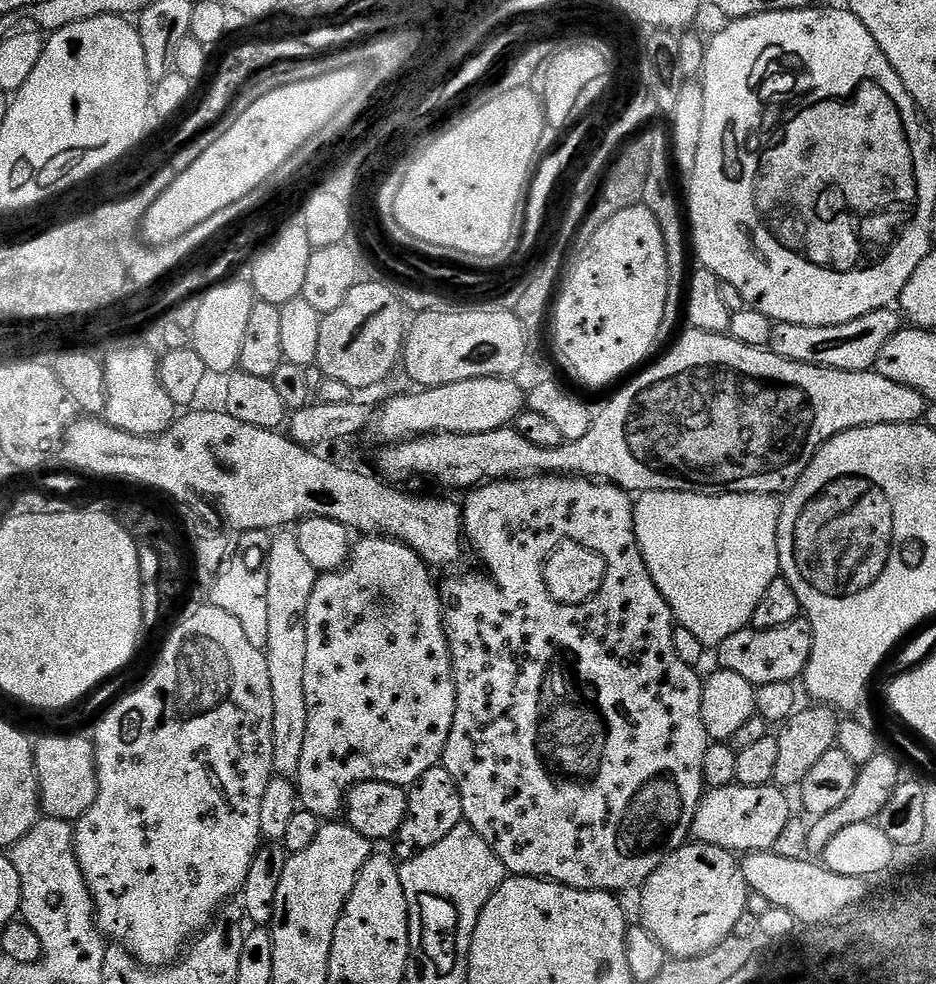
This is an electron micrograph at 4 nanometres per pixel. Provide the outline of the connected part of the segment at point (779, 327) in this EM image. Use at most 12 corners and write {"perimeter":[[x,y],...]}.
{"perimeter":[[901,313],[829,328],[773,323],[770,351],[799,364],[875,369]]}

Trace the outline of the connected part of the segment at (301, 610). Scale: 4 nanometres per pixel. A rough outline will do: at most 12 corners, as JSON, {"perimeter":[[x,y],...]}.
{"perimeter":[[295,535],[266,548],[273,773],[306,743],[306,606],[317,572]]}

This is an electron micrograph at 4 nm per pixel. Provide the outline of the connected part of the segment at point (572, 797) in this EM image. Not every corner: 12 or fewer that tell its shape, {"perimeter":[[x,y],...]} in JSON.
{"perimeter":[[633,497],[462,504],[442,767],[511,875],[639,889],[706,791]]}

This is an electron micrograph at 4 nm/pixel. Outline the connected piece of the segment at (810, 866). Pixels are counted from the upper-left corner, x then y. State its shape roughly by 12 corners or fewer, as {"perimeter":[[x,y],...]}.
{"perimeter":[[753,852],[751,891],[804,926],[863,903],[867,881],[811,859]]}

